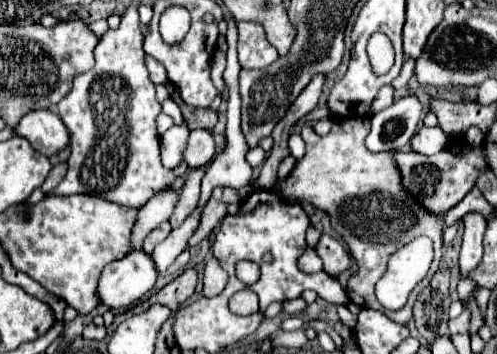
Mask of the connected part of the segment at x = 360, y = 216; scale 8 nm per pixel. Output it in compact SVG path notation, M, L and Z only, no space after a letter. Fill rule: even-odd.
M354 116L350 120L338 120L326 136L318 136L310 126L302 128L300 134L306 142L306 154L302 160L298 160L288 180L284 180L284 198L294 202L312 202L314 206L322 208L330 216L332 228L348 244L350 254L358 264L358 272L350 276L346 286L348 300L360 308L374 308L392 320L406 324L412 316L416 294L426 286L426 280L414 288L408 304L398 312L390 312L378 304L374 286L378 278L384 276L390 256L416 236L430 236L434 240L436 258L432 262L430 274L436 272L442 256L444 214L430 212L416 196L410 194L402 182L402 174L398 172L394 152L374 154L364 146L368 134L366 118Z

